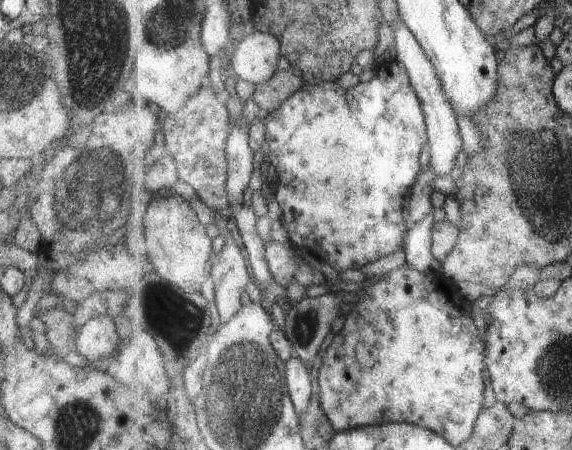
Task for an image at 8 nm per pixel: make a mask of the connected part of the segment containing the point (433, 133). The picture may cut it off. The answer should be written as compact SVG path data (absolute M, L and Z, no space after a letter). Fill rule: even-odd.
M400 18L394 32L394 46L398 51L397 60L410 72L412 83L419 93L419 98L423 101L423 110L426 112L430 136L431 167L435 168L439 177L453 174L455 164L457 164L457 156L463 150L463 138L461 137L461 130L459 130L459 120L457 120L458 114L451 100L449 100L447 92L445 92L443 80L441 80L433 60L431 60L417 36L413 34L411 28Z

